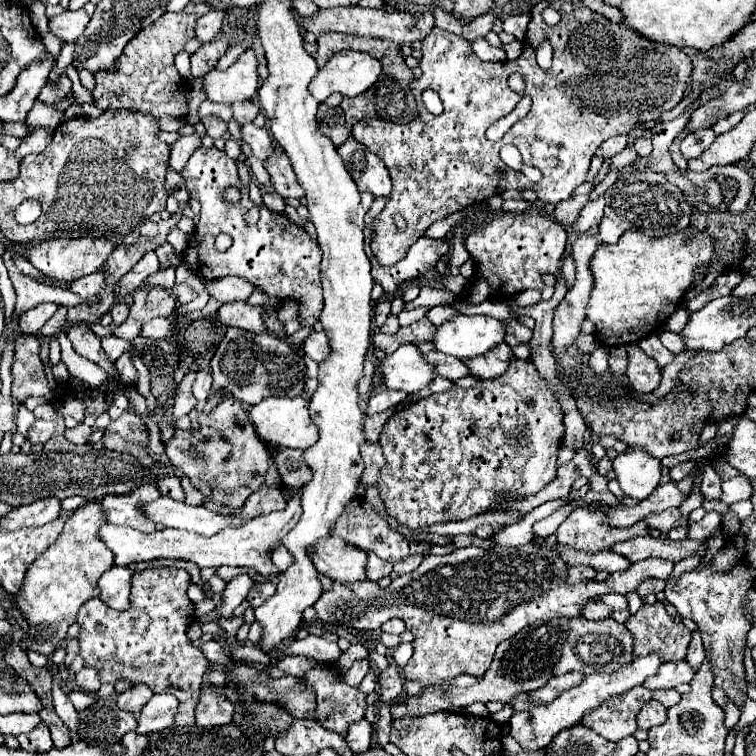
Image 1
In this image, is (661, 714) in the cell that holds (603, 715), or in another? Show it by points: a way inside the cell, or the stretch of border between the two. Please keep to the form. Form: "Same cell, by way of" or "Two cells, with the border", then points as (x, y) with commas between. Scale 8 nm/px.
Two cells, with the border (638, 729), (636, 722), (637, 715), (641, 712), (641, 709), (644, 708), (646, 704), (649, 704), (649, 701), (652, 700)

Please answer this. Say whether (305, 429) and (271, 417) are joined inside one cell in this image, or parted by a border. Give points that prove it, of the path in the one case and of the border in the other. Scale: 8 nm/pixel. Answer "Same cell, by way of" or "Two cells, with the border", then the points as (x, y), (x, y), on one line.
Same cell, by way of (288, 424)

